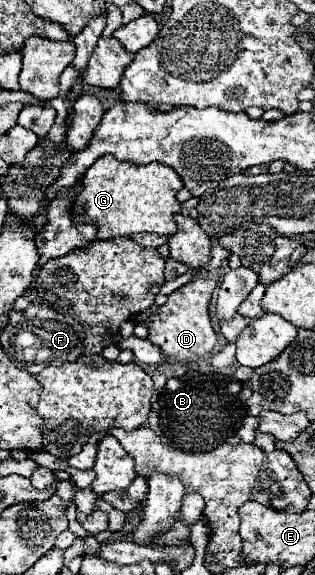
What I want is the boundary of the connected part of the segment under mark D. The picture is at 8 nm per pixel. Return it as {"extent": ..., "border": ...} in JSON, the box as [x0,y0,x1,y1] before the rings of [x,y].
{"extent":[149,278,217,362],"border":[[[195,278],[193,282],[185,284],[183,288],[175,290],[167,304],[157,308],[155,318],[149,322],[149,336],[155,346],[163,350],[165,358],[171,358],[175,362],[193,362],[193,360],[205,360],[211,356],[211,352],[217,346],[217,334],[211,326],[209,318],[209,300],[215,290],[217,282],[209,278]]]}

